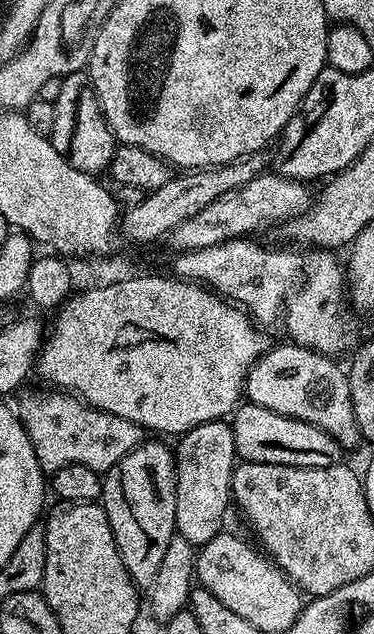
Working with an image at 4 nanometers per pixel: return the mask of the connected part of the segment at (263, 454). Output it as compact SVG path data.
M245 401L232 412L231 426L238 460L247 463L278 463L288 467L329 467L333 463L342 462L343 448L323 429L311 425L307 421L292 419L286 415L275 413L271 409L263 409L263 405Z

